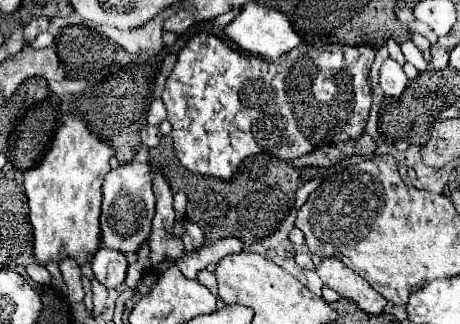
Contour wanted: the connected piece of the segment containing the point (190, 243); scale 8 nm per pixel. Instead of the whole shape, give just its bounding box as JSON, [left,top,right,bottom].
[181,221,203,251]

